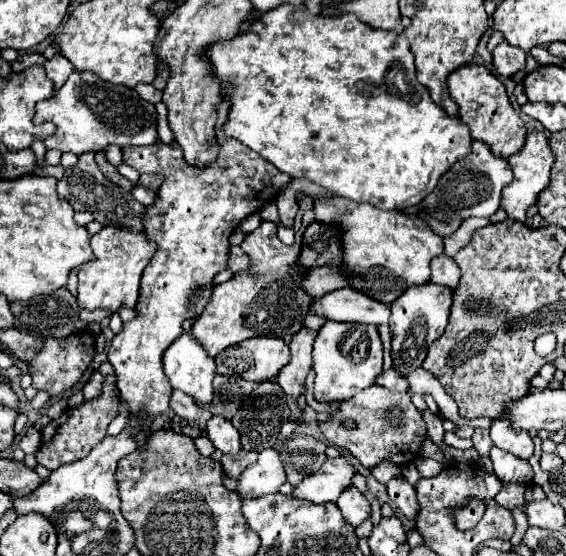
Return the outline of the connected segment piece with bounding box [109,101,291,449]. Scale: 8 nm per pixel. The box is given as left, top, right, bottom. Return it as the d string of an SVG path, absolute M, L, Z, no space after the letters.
M221 101L219 119L217 119L217 139L225 141L225 143L221 143L221 155L207 169L197 169L197 167L187 165L183 161L183 153L181 153L177 143L165 145L165 143L157 141L151 147L127 147L127 149L123 149L123 161L129 167L137 169L139 173L159 173L165 179L163 185L159 187L155 205L151 205L147 209L147 215L143 219L145 235L151 241L157 243L157 253L143 271L141 297L139 297L139 303L135 307L139 315L137 315L137 319L123 325L123 331L119 335L115 335L115 339L111 341L111 347L109 347L109 363L115 369L117 387L121 391L121 401L127 403L127 409L129 409L127 425L131 425L133 421L141 421L141 425L135 431L131 431L131 437L135 439L137 449L147 447L147 443L151 441L153 419L157 415L171 411L169 399L171 399L173 387L169 385L169 379L163 373L161 359L163 359L165 349L177 337L181 337L185 333L183 327L181 327L183 321L195 319L205 309L207 301L211 299L211 279L219 271L223 271L225 265L227 265L229 235L235 231L235 227L239 225L239 221L243 217L259 211L269 199L273 199L291 181L291 177L287 173L281 173L277 167L267 163L261 155L257 155L249 147L243 147L243 143L239 143L237 139L227 139L227 135L223 135L221 125L227 119L227 109L229 109L229 105L225 101Z

